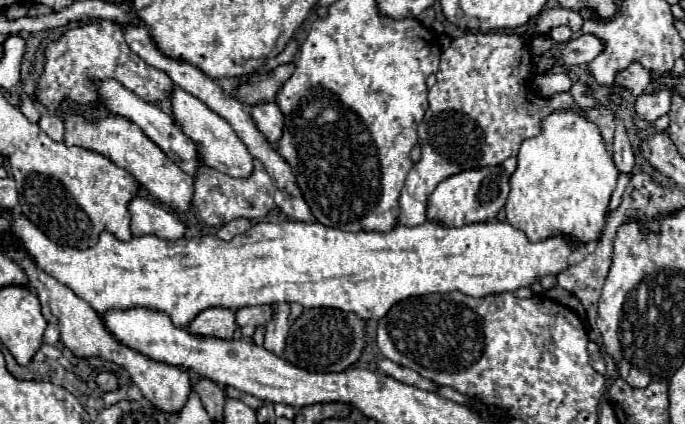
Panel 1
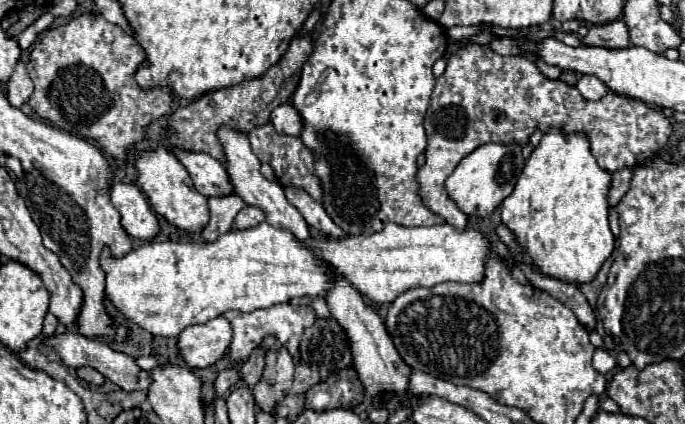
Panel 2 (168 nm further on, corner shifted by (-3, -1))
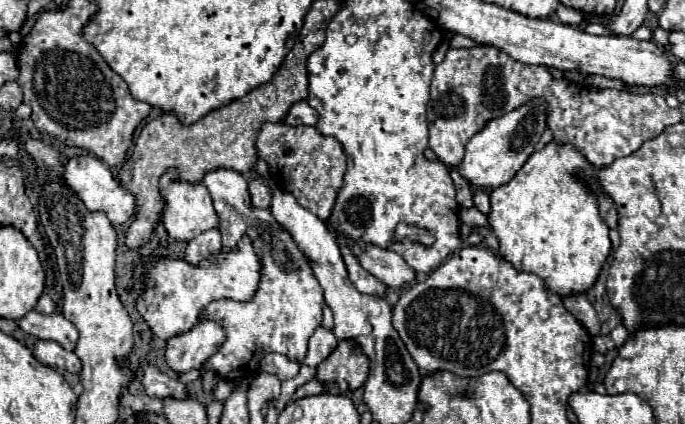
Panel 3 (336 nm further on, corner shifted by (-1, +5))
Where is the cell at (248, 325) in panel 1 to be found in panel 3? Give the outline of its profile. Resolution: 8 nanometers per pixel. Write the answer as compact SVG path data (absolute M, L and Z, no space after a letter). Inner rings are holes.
M220 168L208 172L202 184L210 190L214 208L220 216L222 252L236 250L240 238L248 236L256 256L260 258L260 284L250 302L222 298L212 300L202 310L202 318L218 322L226 334L226 340L222 342L220 350L204 362L206 370L216 372L222 380L234 382L258 370L260 360L252 358L256 354L264 356L268 352L280 352L290 360L302 362L306 356L310 334L314 334L316 326L322 324L324 306L322 288L308 264L308 258L304 262L302 250L298 248L290 232L286 232L286 228L274 220L270 208L252 206L246 176L234 170Z

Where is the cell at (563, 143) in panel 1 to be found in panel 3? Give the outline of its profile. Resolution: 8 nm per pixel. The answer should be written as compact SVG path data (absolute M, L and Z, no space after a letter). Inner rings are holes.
M550 142L542 152L534 152L508 184L490 192L488 224L500 242L498 256L510 262L516 270L540 276L546 290L562 298L588 292L610 256L608 226L598 214L596 194L590 192L590 186L594 184L592 174L594 168L582 158L582 154L578 154L578 150L574 150L574 146L558 146L556 142Z

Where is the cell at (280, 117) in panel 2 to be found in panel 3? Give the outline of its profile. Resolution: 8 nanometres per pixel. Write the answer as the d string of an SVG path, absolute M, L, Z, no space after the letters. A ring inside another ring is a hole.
M300 100L300 102L296 102L292 108L290 108L290 112L288 112L288 116L286 116L286 124L290 124L290 126L300 126L300 124L308 124L308 126L314 126L316 122L318 122L318 112L306 102L306 100Z

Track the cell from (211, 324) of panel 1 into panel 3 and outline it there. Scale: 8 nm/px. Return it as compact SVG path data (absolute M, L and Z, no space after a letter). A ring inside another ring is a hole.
M198 322L192 330L174 336L166 344L166 362L176 374L200 368L222 344L222 326L218 322Z

